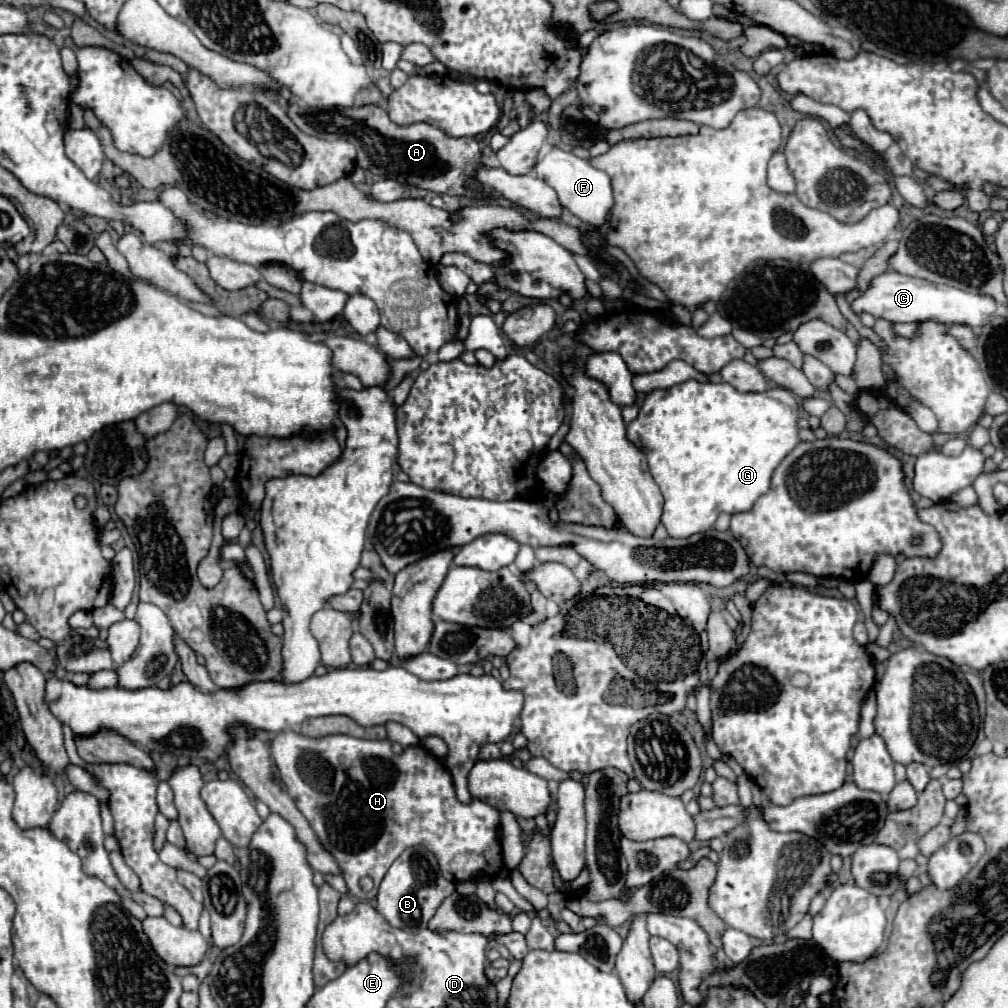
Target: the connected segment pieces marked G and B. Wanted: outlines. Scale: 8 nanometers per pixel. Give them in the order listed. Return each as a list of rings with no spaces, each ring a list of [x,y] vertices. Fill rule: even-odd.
[[[691,379],[669,389],[651,391],[637,419],[627,425],[627,439],[639,447],[649,461],[649,471],[665,499],[661,523],[669,537],[687,539],[705,533],[723,511],[729,515],[751,511],[755,499],[771,489],[775,467],[799,443],[797,415],[799,405],[795,395],[781,387],[751,395],[739,393],[729,383],[699,383]]]
[[[409,847],[399,855],[399,859],[389,867],[387,875],[381,881],[377,893],[377,911],[387,919],[391,927],[403,929],[407,933],[419,933],[427,929],[431,917],[437,913],[437,907],[455,891],[455,885],[443,879],[437,859],[425,847]]]

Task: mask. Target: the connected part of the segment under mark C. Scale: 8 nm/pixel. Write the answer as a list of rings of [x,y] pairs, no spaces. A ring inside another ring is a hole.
[[[895,255],[889,259],[887,273],[875,277],[875,283],[851,305],[855,313],[871,313],[873,317],[883,317],[891,323],[921,323],[925,319],[935,319],[947,325],[967,325],[967,327],[981,327],[985,317],[997,311],[997,301],[991,295],[975,295],[951,285],[929,283],[925,279],[915,279],[893,271]]]

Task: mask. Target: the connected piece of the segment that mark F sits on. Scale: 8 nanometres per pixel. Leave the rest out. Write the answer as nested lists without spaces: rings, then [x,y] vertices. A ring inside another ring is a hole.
[[[553,147],[543,159],[539,159],[535,163],[535,173],[537,173],[539,179],[543,177],[551,187],[555,187],[555,191],[557,191],[559,201],[563,203],[563,207],[567,207],[581,221],[585,221],[587,225],[591,225],[595,229],[599,229],[599,227],[605,225],[607,215],[615,207],[611,179],[609,179],[609,175],[605,171],[599,171],[599,169],[591,167],[589,161],[579,159],[579,157],[575,157],[569,151]]]

